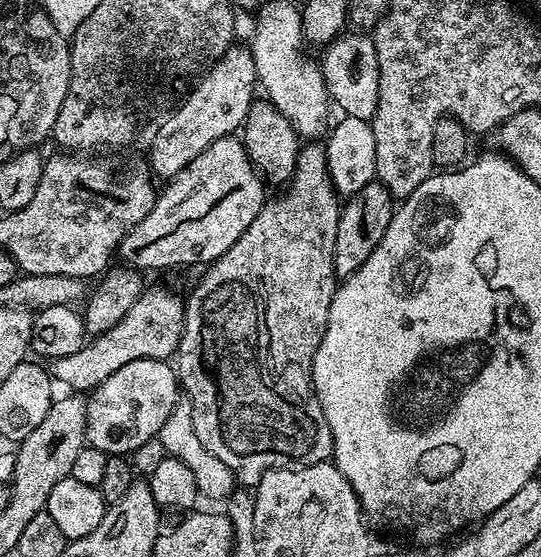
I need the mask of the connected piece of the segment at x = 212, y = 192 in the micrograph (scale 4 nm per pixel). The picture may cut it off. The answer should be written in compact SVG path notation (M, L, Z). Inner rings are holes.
M229 136L216 140L210 147L202 152L181 172L165 183L166 191L159 193L154 200L152 212L136 224L124 236L124 240L118 245L116 254L125 265L141 272L148 270L170 270L173 266L194 266L197 262L209 264L215 262L256 220L263 206L268 201L267 187L264 179L254 168L250 160L250 153L246 150L243 139L238 136Z

